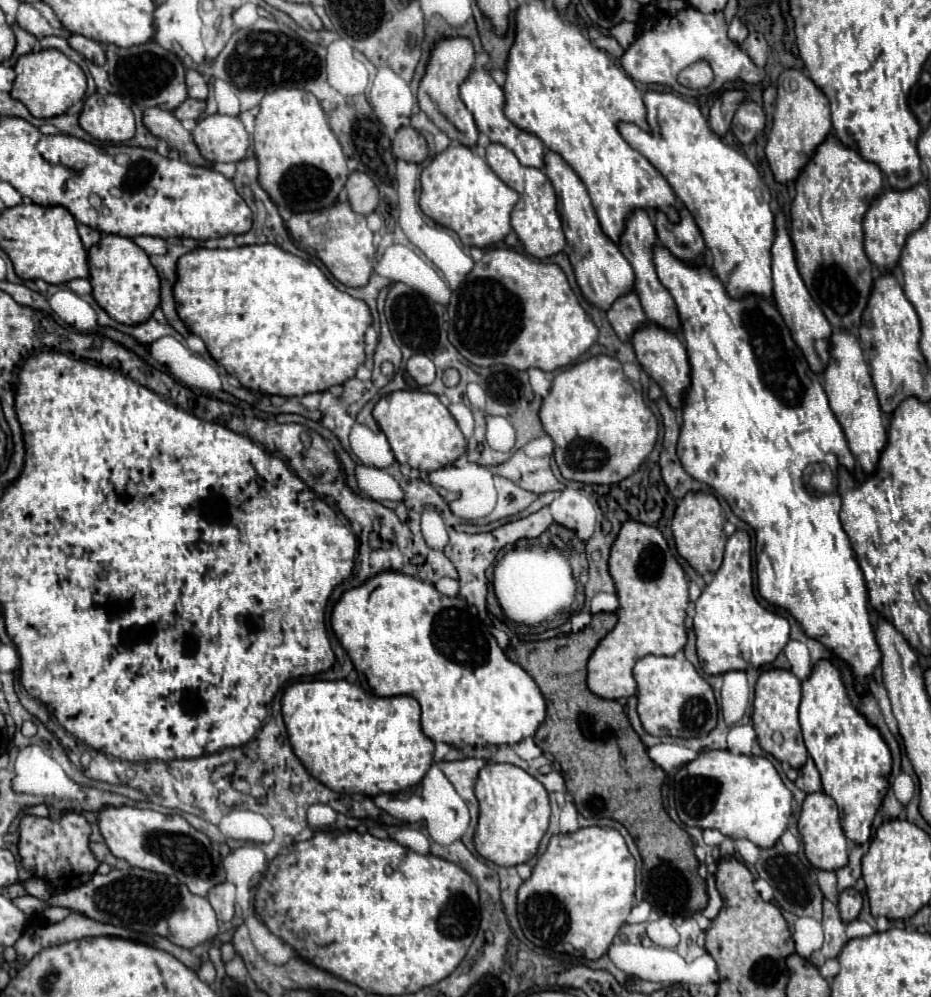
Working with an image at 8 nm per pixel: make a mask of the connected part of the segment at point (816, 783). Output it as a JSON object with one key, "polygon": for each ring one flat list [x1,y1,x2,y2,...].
{"polygon":[[807,759,807,763,799,769,799,777,797,777,795,785,797,785,801,791,805,791,805,793,817,793,817,791,821,791,819,771,817,771,813,759]]}

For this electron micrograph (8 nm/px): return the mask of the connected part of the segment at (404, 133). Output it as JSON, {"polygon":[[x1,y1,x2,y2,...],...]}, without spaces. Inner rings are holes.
{"polygon":[[401,127,397,137,393,139,393,155,395,159,403,159,409,163,421,163,427,157,425,137,413,127]]}

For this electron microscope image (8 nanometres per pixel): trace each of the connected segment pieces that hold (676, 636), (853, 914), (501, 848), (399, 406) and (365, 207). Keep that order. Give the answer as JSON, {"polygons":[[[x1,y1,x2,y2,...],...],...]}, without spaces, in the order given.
{"polygons":[[[625,521,617,539,611,545,609,573,617,587,619,609,617,625,589,657,587,685,603,699,621,699,635,693,631,675,633,663,645,655,675,655,687,643,685,609,689,603,689,583,681,565,671,555,671,549,657,527,639,521]],[[845,889,841,895,839,895,839,911,841,911,841,921,843,923,851,923,859,917,859,911,861,911,861,905,863,905,863,897,859,891,855,889]],[[491,763,479,771,479,779,475,783,475,797,479,801,479,825,475,829,473,841,481,857,503,867,515,867,519,863,527,863,531,857,537,855,539,841,549,825,549,797,545,787,535,777,509,763]],[[393,391,379,399,373,417,393,449,399,463,407,463,419,471,435,471,465,453,465,437,459,431,449,409,427,391]],[[355,171,355,173,349,175,345,189,347,189,351,209,355,209,357,213,363,213,363,215,369,215,369,213,375,211,375,207,377,207,377,187,375,187,371,177]]]}

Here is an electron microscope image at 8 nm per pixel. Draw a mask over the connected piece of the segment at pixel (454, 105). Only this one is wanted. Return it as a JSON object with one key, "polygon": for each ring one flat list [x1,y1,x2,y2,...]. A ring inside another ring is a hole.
{"polygon":[[455,37,455,39,443,39,437,43,431,61,427,65,427,73,421,79,417,97,419,97,419,107,421,111,443,131,447,133,447,137,451,141,457,141,461,145,467,145,469,149,477,147,477,139,479,139,479,131,477,125,473,121,473,115,467,111,467,107,461,101,459,95,459,87,463,81,467,81,467,77,471,75,475,65,475,51,469,39,463,37]]}

